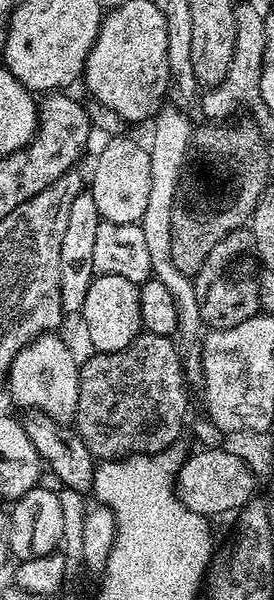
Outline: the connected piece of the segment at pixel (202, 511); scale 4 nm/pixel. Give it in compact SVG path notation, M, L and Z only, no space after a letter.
M202 447L199 453L194 453L185 458L182 466L178 469L178 479L176 482L176 492L182 501L182 506L199 513L201 517L214 519L217 513L230 513L241 510L243 505L255 496L254 493L254 473L246 466L246 461L242 457L237 457L234 453L229 453L226 449L210 449L214 447Z

